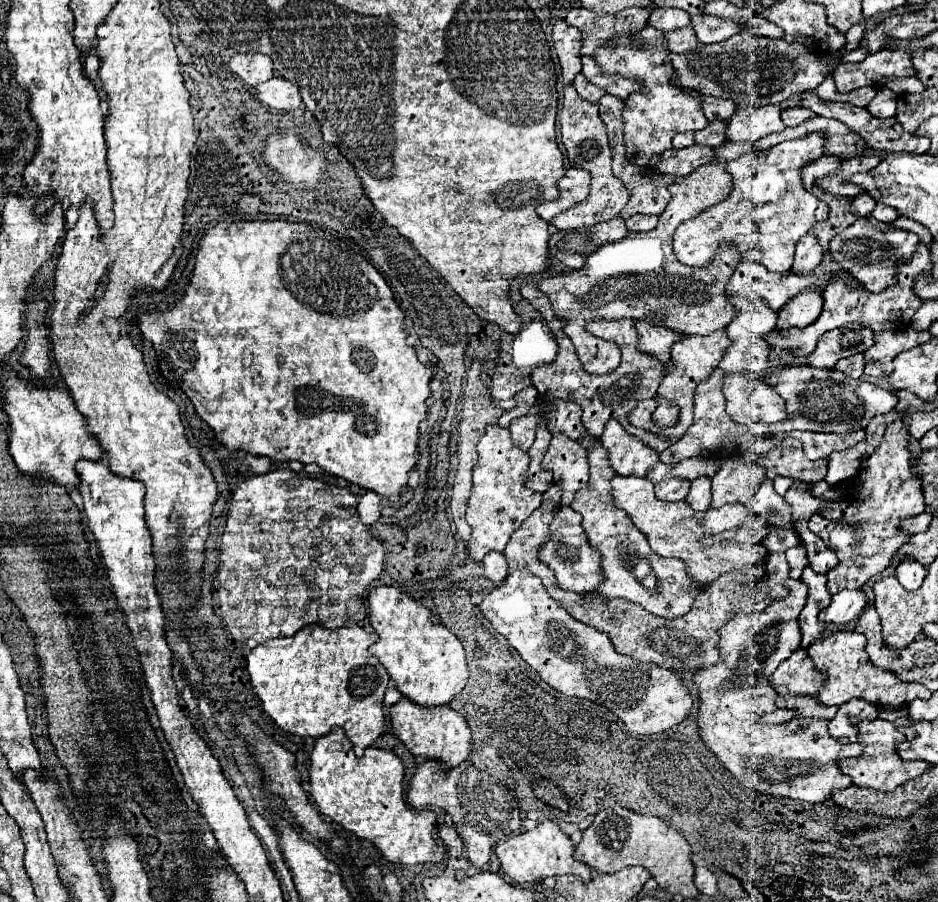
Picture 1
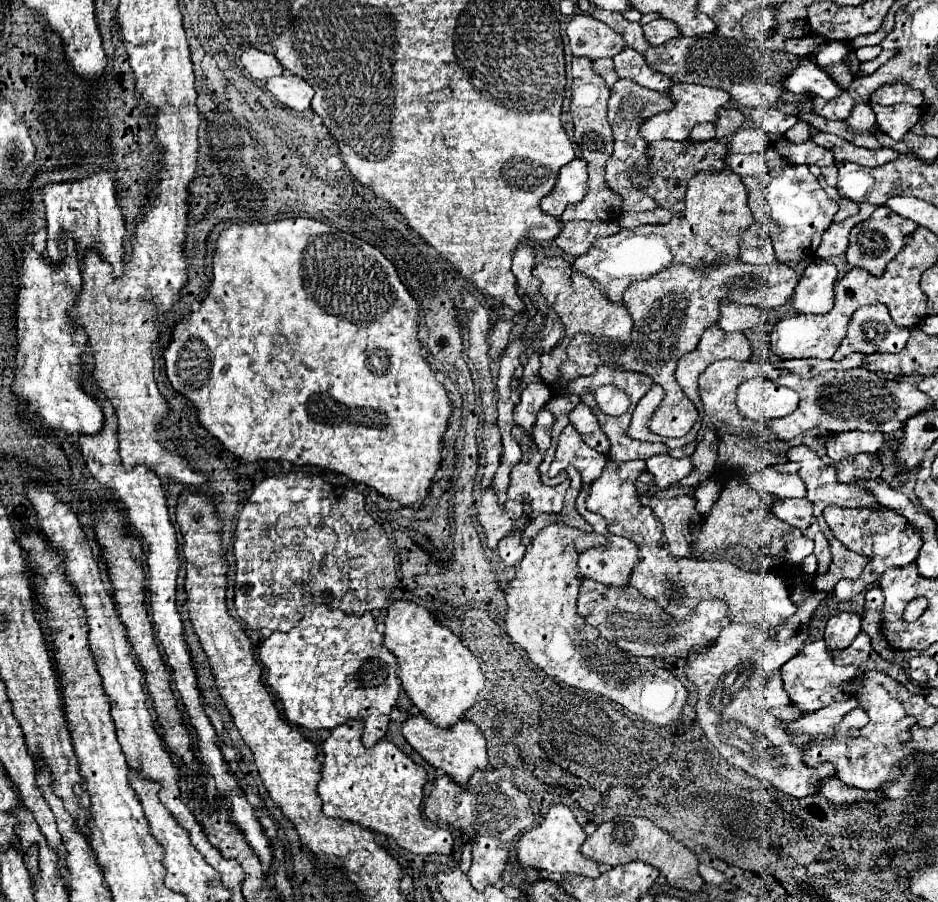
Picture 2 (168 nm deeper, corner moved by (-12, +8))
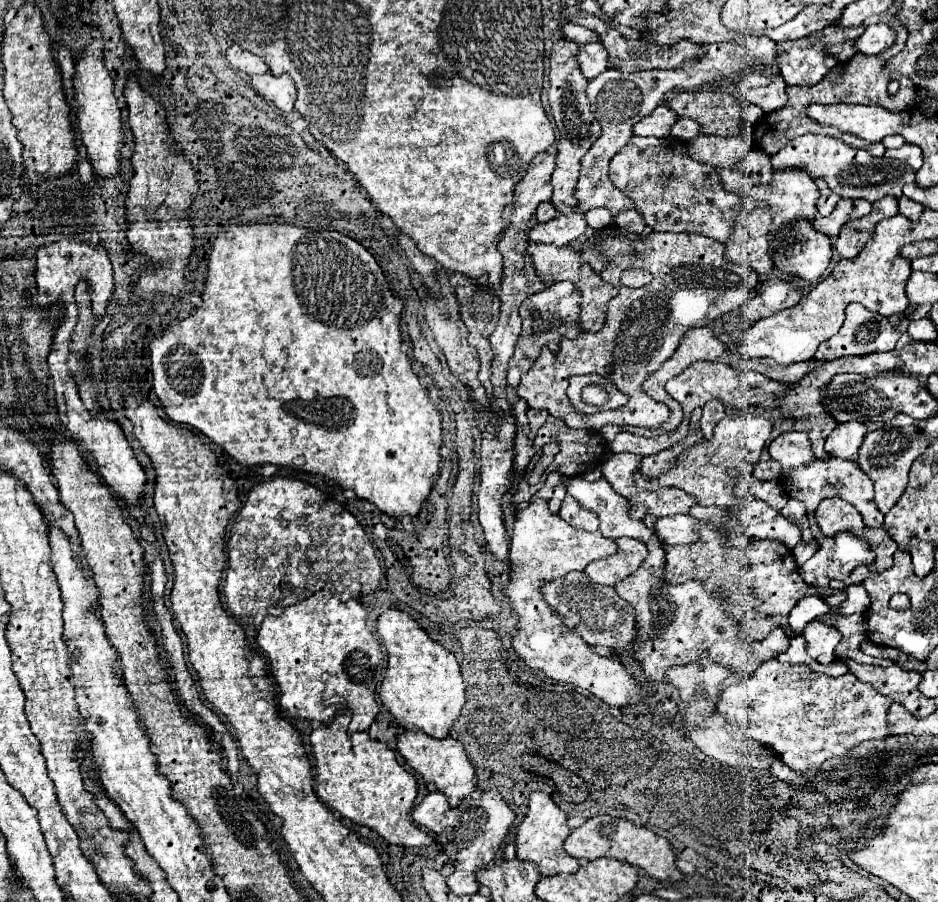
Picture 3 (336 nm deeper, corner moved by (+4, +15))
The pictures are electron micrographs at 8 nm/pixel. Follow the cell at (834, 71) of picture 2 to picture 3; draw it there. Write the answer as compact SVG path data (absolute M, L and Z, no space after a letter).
M832 25L816 32L816 34L812 34L812 36L804 36L800 40L776 42L776 52L780 52L780 56L778 56L780 74L784 76L786 84L792 84L792 86L812 86L812 84L818 84L836 66L836 62L826 56L826 46L845 42L849 39L857 39L864 31L865 27L863 25L852 28Z

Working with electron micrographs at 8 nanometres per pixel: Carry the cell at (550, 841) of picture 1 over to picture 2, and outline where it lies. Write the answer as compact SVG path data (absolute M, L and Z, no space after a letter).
M552 805L544 817L544 821L538 827L532 827L526 831L518 841L516 841L516 855L522 867L538 869L538 871L548 871L548 873L576 873L576 875L586 875L586 877L598 877L600 869L598 863L584 857L580 847L586 841L584 829L578 825L576 817L572 811L564 805Z

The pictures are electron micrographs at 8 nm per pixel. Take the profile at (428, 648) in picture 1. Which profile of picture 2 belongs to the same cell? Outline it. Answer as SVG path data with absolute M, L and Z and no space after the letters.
M408 599L392 601L386 613L384 647L396 657L400 665L402 687L412 703L432 723L440 727L454 725L468 707L474 705L476 695L484 687L484 675L478 659L448 627L432 619L432 615Z

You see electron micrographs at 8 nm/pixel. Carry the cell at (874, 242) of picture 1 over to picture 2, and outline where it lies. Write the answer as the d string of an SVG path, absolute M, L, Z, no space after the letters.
M882 205L872 213L870 219L852 227L852 231L848 235L850 245L846 249L846 261L852 267L866 269L870 275L882 275L886 265L904 249L904 239L908 239L908 233L912 233L916 227L918 227L916 223L902 219L890 211L884 211L884 205Z

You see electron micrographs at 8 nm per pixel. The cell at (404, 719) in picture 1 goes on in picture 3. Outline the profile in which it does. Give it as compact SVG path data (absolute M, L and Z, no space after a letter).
M402 732L398 736L398 752L402 754L402 758L406 760L406 764L410 768L414 768L418 774L422 774L422 778L426 782L434 784L436 790L446 794L448 804L452 808L460 806L462 800L476 790L474 766L466 758L462 744L458 740L454 740L452 736L448 736L444 740L434 740L434 738L426 736L424 732Z

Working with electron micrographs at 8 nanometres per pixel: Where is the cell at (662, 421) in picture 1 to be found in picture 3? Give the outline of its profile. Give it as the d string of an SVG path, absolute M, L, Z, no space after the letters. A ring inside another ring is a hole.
M652 232L648 238L642 238L638 242L626 242L622 238L604 238L600 244L600 252L608 256L608 266L604 272L600 272L604 282L610 282L612 286L618 288L618 296L608 302L608 316L606 324L600 332L580 332L578 338L574 340L562 340L560 342L560 352L554 356L548 348L542 350L540 358L534 362L530 372L522 376L522 382L518 386L518 396L528 402L530 408L536 410L546 410L552 416L560 418L566 422L570 428L588 428L588 430L600 430L604 424L618 424L618 426L646 426L646 428L656 428L664 420L668 420L668 408L660 402L654 402L646 392L642 392L640 384L654 374L678 348L680 338L690 330L690 328L702 328L714 322L718 316L732 312L740 308L748 298L750 292L758 284L758 274L750 266L742 264L732 264L724 258L724 246L712 238L704 238L700 234L686 234L686 232ZM626 268L644 268L648 270L654 278L650 284L644 288L626 288L620 286L620 274ZM576 374L600 374L608 378L620 392L628 396L628 404L624 404L618 410L610 412L598 412L594 416L576 412L572 404L566 398L566 388L568 388L568 378Z

